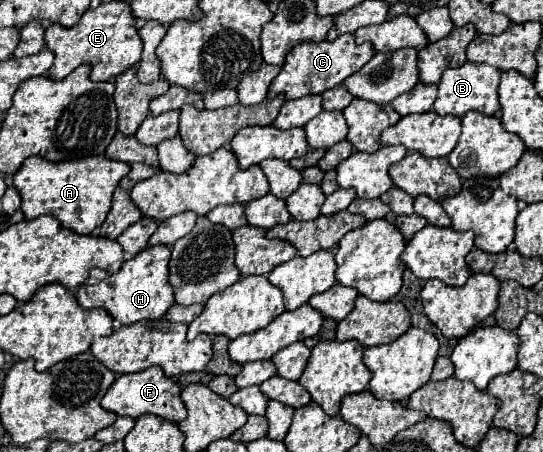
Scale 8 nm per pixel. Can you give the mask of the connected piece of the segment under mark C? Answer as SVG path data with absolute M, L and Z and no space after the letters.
M342 34L334 42L322 40L322 42L298 44L288 52L280 74L274 78L274 82L270 86L268 98L274 98L282 92L286 94L288 100L296 100L296 98L302 98L306 94L322 94L324 90L342 84L348 76L358 72L374 54L376 54L374 46L370 42L356 44L354 34Z

